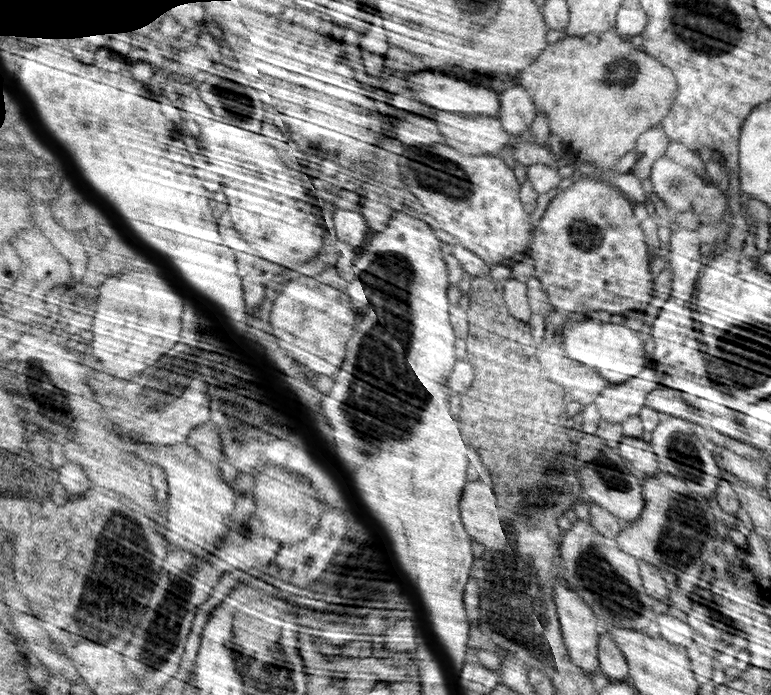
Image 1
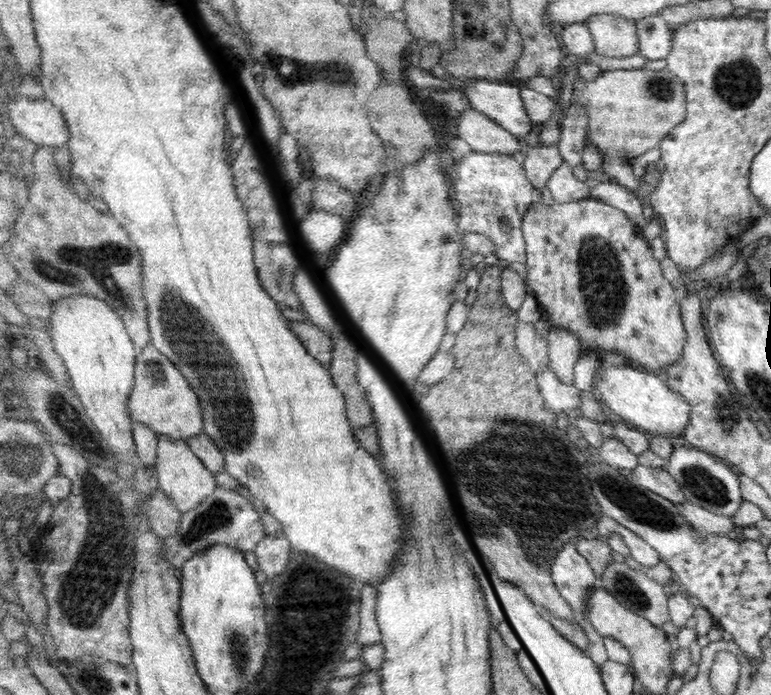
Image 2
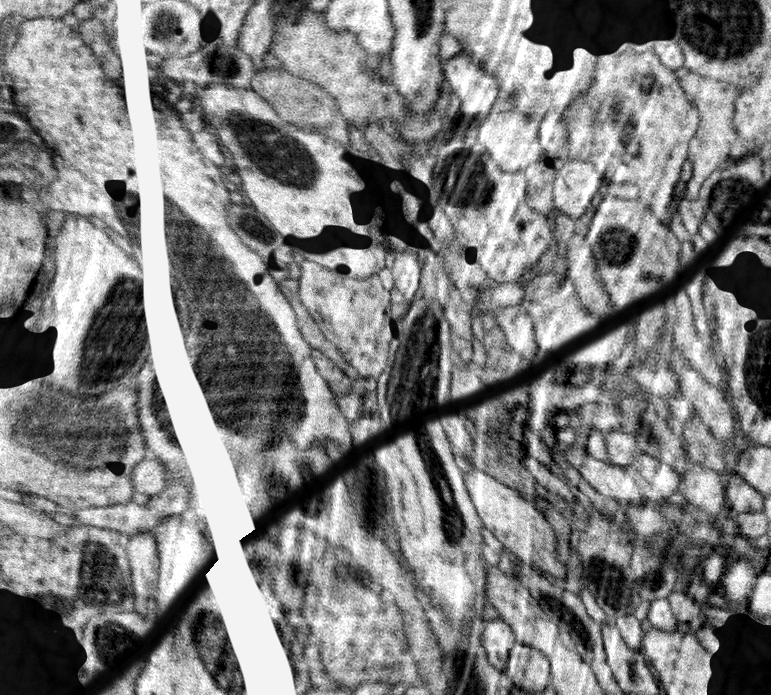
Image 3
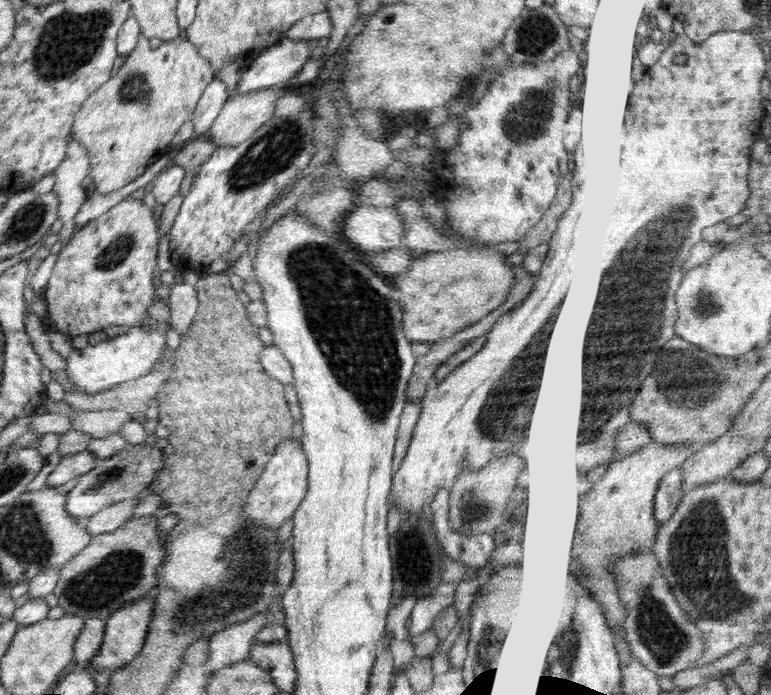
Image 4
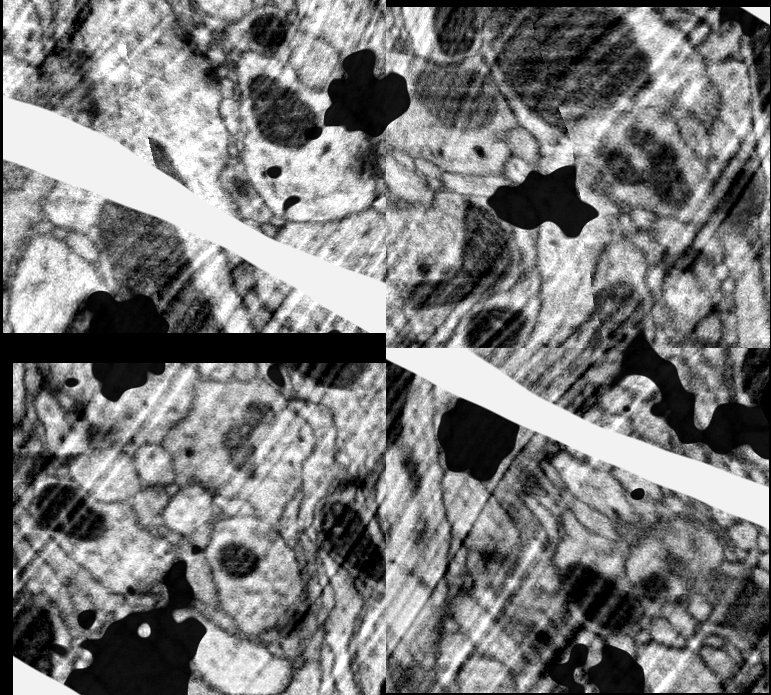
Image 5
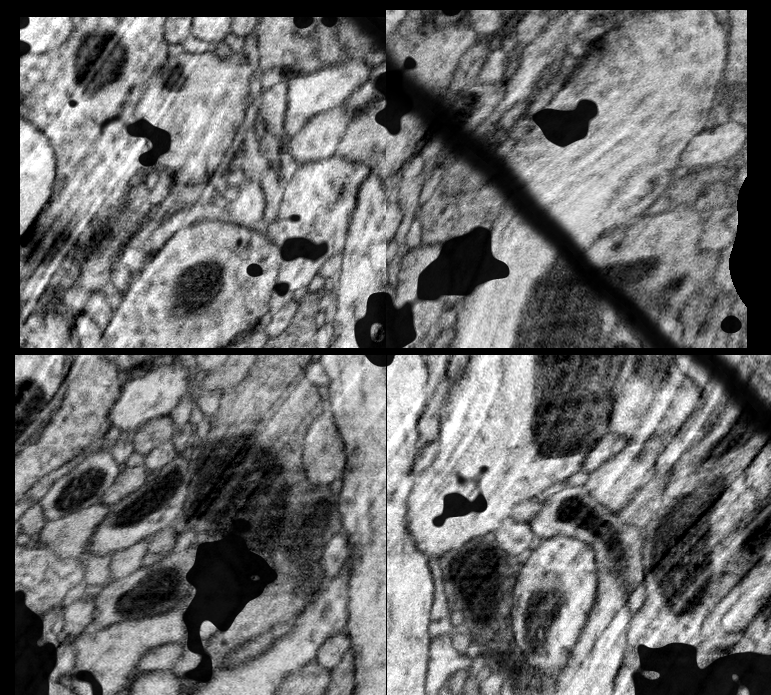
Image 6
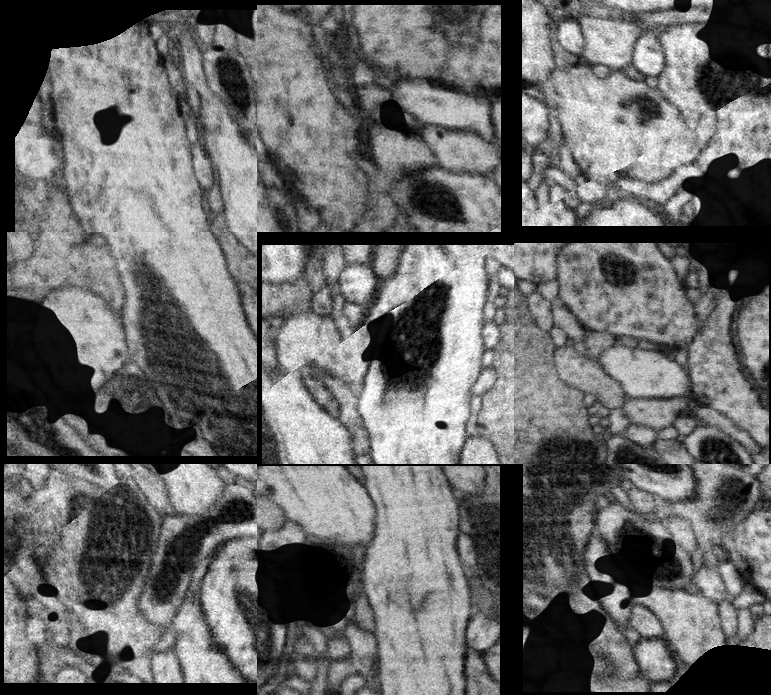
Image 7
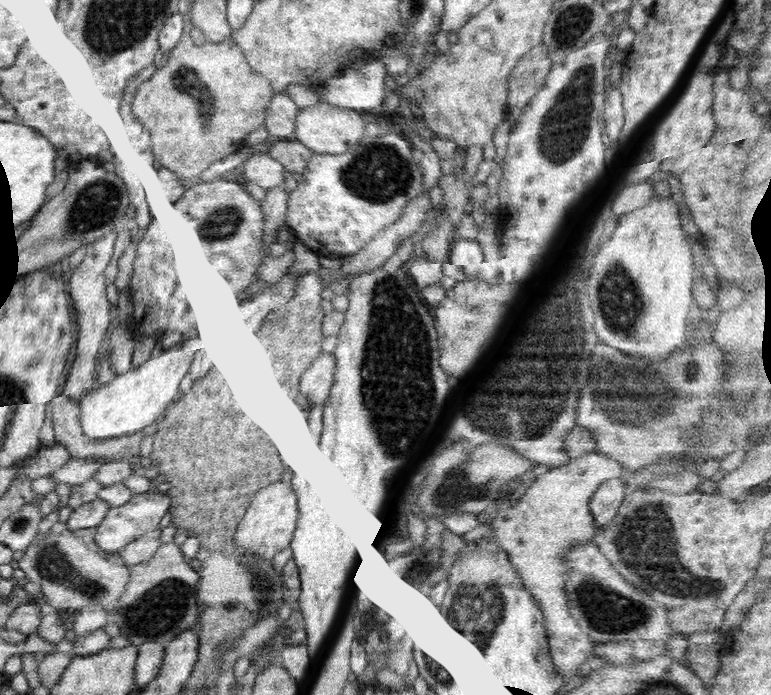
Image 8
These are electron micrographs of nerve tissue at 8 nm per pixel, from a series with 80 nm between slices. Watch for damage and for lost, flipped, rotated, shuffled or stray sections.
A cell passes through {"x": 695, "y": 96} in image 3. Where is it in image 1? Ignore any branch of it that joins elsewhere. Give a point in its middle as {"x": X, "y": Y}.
{"x": 653, "y": 144}

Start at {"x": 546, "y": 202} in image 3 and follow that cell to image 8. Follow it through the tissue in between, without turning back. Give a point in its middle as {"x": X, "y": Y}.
{"x": 290, "y": 154}

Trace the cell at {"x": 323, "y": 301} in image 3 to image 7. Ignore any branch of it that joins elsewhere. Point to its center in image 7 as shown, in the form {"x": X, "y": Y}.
{"x": 310, "y": 349}

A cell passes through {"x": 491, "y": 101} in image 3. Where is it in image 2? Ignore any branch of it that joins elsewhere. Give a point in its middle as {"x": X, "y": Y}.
{"x": 503, "y": 103}

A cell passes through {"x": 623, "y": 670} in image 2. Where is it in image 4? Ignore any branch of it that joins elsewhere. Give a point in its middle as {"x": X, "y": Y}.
{"x": 72, "y": 691}

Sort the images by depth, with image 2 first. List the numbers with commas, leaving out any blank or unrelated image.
2, 6, 7, 1, 4, 8, 5, 3

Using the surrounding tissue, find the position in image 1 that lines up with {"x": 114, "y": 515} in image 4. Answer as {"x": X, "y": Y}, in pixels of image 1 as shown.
{"x": 600, "y": 513}

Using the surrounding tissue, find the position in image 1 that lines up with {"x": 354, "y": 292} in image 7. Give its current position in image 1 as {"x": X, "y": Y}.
{"x": 342, "y": 230}

